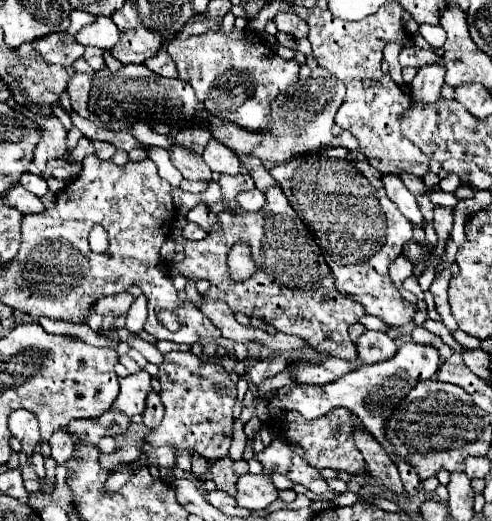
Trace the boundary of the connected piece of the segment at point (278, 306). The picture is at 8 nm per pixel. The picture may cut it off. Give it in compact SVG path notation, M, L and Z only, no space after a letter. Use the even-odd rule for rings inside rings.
M242 155L240 161L256 187L266 195L266 205L258 213L246 213L246 217L228 217L226 213L220 213L220 229L208 233L202 241L190 241L180 229L174 229L170 239L184 247L184 261L176 263L178 271L184 277L208 279L210 289L206 295L210 299L226 301L234 313L240 311L248 317L258 317L282 333L298 335L320 353L354 361L356 345L348 335L348 327L366 315L364 307L334 287L334 277L330 275L322 249L284 197L280 185L264 169L262 161L254 155ZM238 241L250 247L256 263L256 273L244 281L234 281L226 263L226 251Z

